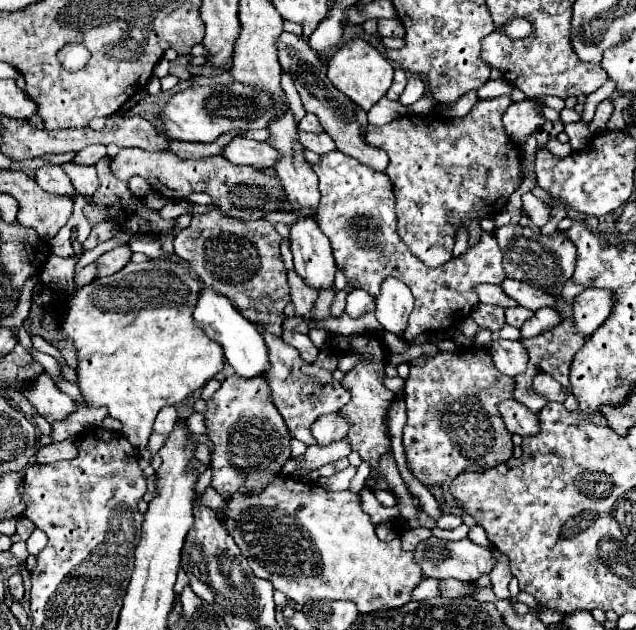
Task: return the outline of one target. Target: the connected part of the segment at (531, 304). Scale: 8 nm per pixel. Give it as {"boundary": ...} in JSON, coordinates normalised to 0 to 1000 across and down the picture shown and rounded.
{"boundary":[[[794,443],[788,449],[788,459],[800,471],[807,471],[819,487],[829,487],[835,494],[869,484],[876,478],[873,471],[860,471],[860,465],[854,465],[847,459],[835,459],[835,452],[822,452],[819,446],[810,446],[810,443]]]}

